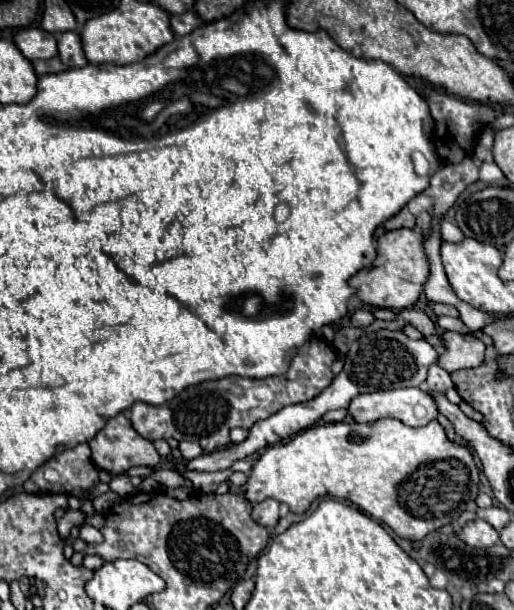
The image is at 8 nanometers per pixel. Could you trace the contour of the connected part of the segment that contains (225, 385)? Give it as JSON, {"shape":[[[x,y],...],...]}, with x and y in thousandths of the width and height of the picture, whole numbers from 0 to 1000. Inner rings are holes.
{"shape":[[[597,559],[582,579],[570,585],[566,602],[547,618],[519,621],[477,621],[477,618],[438,618],[426,625],[399,625],[379,634],[360,638],[340,654],[321,664],[298,667],[286,661],[263,661],[255,667],[259,703],[286,723],[305,720],[372,720],[383,723],[399,743],[426,739],[449,726],[446,707],[453,700],[488,703],[500,690],[527,684],[558,664],[605,657],[648,625],[644,598],[656,589],[652,575],[628,559]]]}

